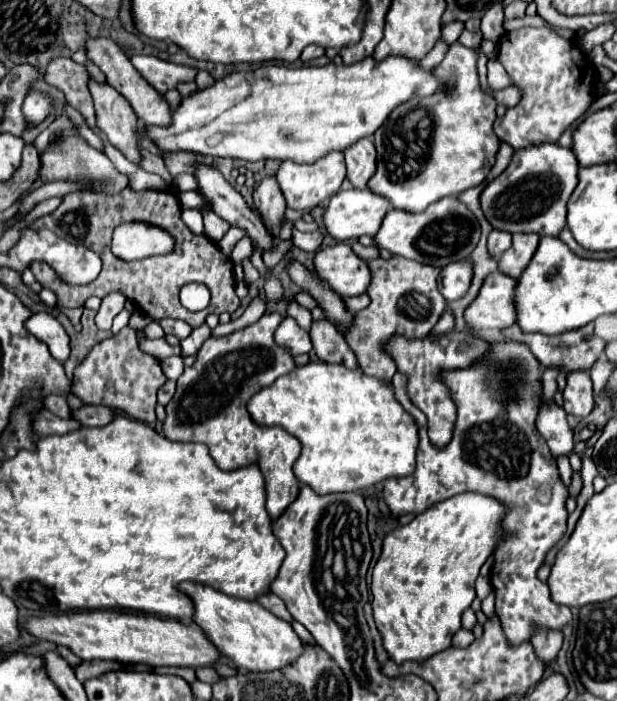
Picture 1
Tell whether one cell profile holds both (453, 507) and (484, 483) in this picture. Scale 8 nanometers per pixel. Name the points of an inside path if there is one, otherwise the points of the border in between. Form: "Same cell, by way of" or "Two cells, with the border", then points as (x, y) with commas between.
Two cells, with the border (417, 515), (423, 514), (438, 502), (447, 500), (452, 496), (457, 496), (464, 492), (477, 492), (500, 501), (507, 508), (504, 518)

